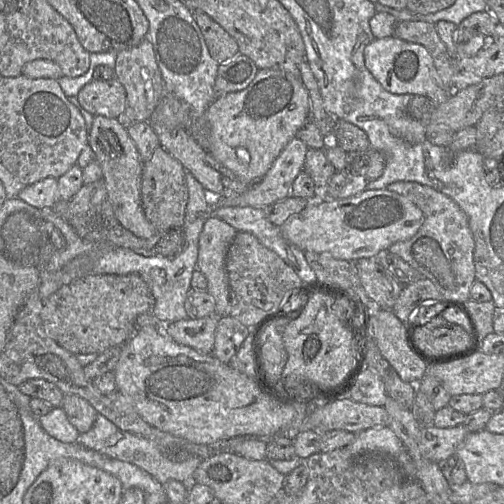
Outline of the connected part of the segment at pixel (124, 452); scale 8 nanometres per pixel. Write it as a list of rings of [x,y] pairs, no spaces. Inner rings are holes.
[[[100,413],[96,416],[95,422],[90,430],[80,433],[78,443],[109,457],[135,464],[150,473],[162,485],[169,480],[177,480],[182,482],[186,487],[193,486],[196,484],[193,480],[193,474],[203,461],[199,457],[189,457],[182,462],[172,462],[164,458],[151,441],[140,435],[119,429],[113,422]]]

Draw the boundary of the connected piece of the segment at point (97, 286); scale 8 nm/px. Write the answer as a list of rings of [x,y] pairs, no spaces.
[[[137,273],[90,274],[61,285],[44,299],[41,320],[46,334],[72,354],[101,354],[131,339],[136,331],[136,318],[152,313],[154,303],[146,282]]]

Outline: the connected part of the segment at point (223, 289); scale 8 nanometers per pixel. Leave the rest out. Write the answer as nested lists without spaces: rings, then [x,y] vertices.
[[[208,215],[198,239],[197,269],[207,279],[207,292],[213,297],[216,313],[228,316],[231,311],[225,259],[237,230],[215,215]]]

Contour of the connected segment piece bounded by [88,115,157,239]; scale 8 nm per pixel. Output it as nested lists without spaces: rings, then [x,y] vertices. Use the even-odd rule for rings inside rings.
[[[96,115],[89,130],[88,143],[101,167],[107,191],[106,200],[110,202],[118,223],[138,238],[149,239],[156,235],[157,231],[147,220],[141,201],[144,161],[127,133],[126,125],[118,118]]]

